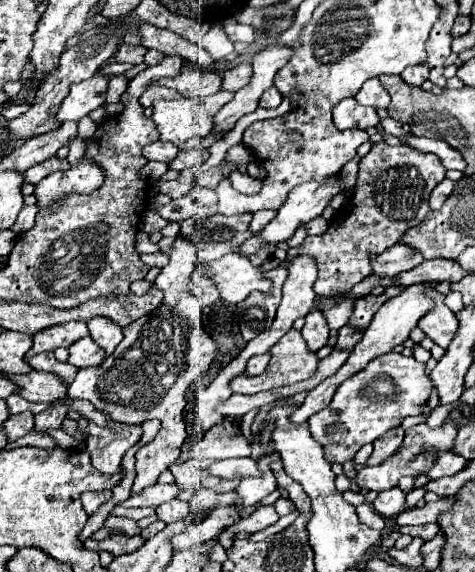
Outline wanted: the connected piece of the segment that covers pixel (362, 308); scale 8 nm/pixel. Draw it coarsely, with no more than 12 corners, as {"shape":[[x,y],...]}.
{"shape":[[385,287],[379,297],[365,295],[357,301],[349,323],[359,329],[369,327],[373,315],[387,299],[405,289]]}

